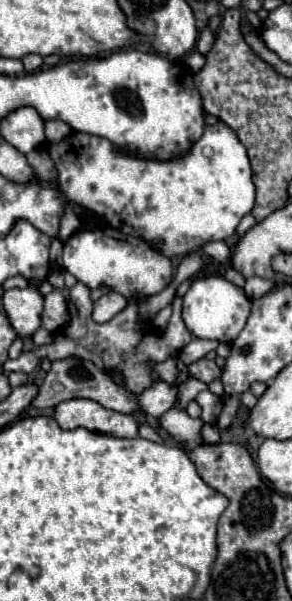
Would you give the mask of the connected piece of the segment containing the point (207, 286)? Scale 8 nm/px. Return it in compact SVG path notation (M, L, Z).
M204 277L196 279L188 293L184 295L184 323L198 339L214 339L220 343L230 343L238 337L250 317L252 303L242 287L222 279L222 277Z

